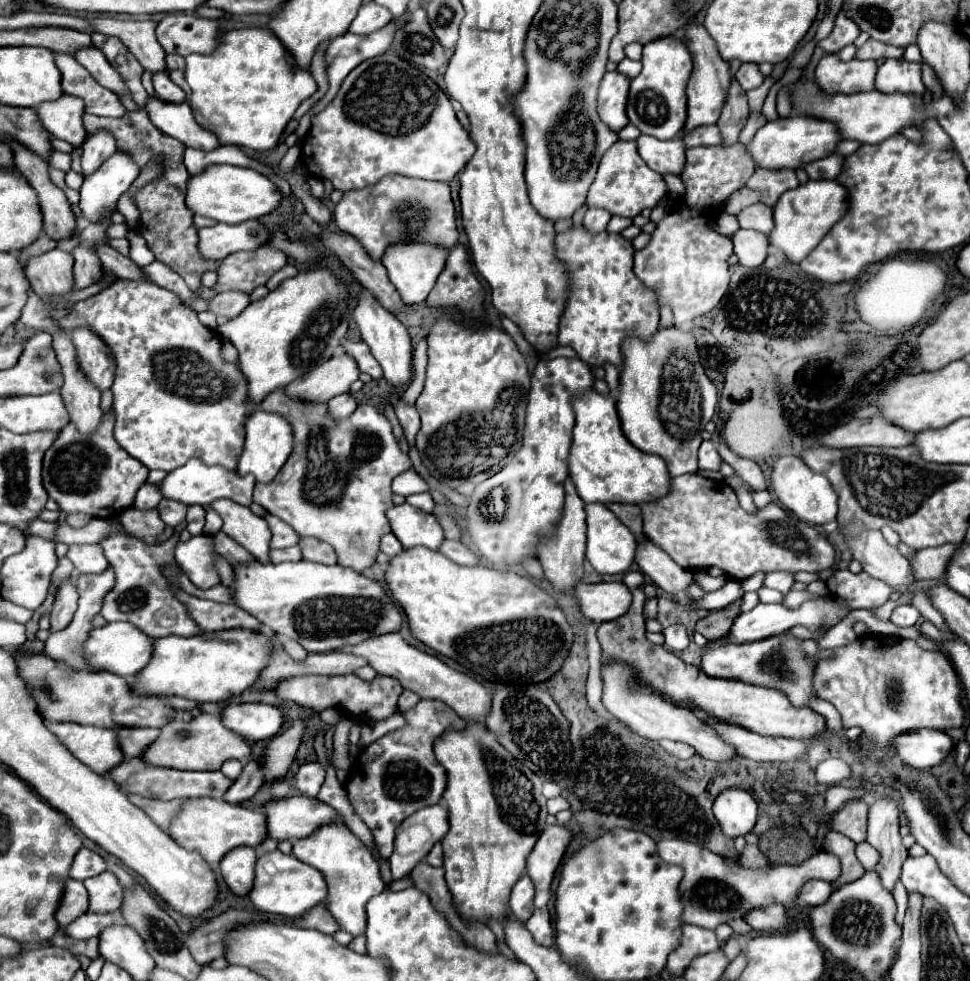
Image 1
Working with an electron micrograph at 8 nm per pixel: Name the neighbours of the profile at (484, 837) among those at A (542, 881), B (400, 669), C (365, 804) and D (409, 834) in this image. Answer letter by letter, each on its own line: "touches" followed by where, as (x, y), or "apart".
A: touches (532, 848)
B: touches (475, 721)
C: touches (440, 762)
D: touches (447, 820)

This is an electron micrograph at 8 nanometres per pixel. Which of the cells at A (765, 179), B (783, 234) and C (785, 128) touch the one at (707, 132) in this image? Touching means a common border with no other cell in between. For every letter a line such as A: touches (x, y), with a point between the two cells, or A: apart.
A: apart
B: apart
C: apart

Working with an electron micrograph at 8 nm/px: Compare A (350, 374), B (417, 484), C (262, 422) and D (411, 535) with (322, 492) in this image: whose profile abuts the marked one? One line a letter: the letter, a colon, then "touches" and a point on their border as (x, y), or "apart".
A: touches (301, 399)
B: touches (395, 477)
C: touches (292, 442)
D: touches (388, 518)

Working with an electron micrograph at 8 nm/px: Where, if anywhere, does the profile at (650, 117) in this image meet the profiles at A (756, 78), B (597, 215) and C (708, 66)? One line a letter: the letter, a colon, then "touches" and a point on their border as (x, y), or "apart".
A: apart
B: apart
C: touches (686, 85)

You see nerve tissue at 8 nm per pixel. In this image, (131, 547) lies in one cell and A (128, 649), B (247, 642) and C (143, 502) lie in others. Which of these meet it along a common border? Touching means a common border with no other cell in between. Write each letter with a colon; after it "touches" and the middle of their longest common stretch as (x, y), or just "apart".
A: touches (135, 626)
B: touches (179, 636)
C: apart

